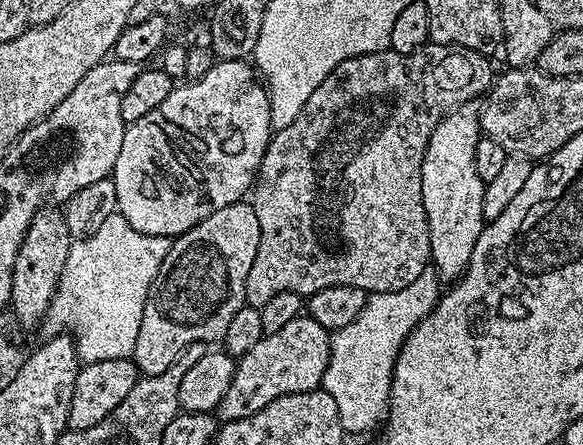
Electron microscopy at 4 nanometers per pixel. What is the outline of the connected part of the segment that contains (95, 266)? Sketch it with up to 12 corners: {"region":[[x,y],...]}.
{"region":[[110,215],[50,302],[83,364],[133,356],[171,240]]}

